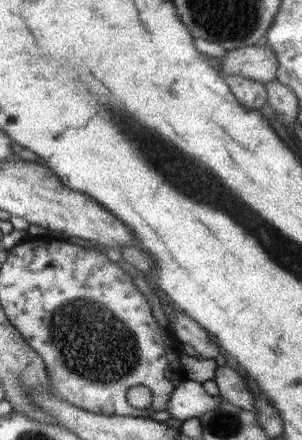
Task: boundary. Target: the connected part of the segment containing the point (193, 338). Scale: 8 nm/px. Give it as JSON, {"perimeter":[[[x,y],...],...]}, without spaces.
{"perimeter":[[[176,312],[176,320],[174,323],[170,323],[173,332],[175,332],[176,340],[180,344],[189,344],[194,347],[197,356],[199,358],[218,358],[220,356],[220,346],[218,342],[210,337],[210,334],[206,332],[195,320],[190,317]]]}

